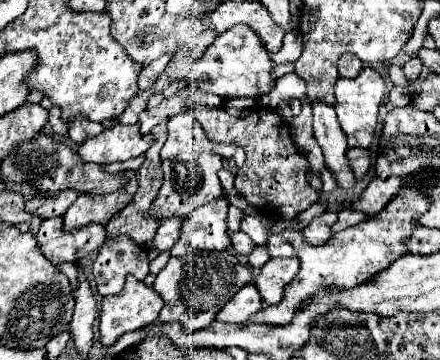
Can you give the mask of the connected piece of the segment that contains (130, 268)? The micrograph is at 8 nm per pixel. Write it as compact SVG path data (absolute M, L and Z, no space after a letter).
M107 240L93 262L99 296L119 294L127 274L133 274L137 280L145 280L149 274L147 248L135 246L131 240Z

